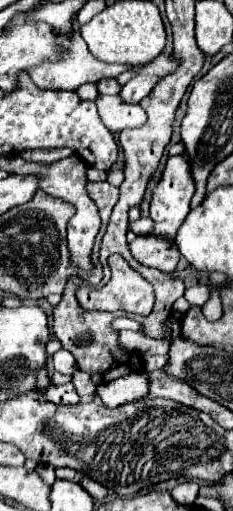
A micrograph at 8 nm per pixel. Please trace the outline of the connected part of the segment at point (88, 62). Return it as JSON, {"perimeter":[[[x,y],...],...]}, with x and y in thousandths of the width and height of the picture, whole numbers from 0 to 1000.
{"perimeter":[[[266,74],[258,82],[292,94],[266,121],[189,121],[155,137],[129,137],[163,172],[326,176],[369,160],[412,164],[438,153],[506,153],[532,137],[515,125],[446,125],[412,117],[352,74]]]}

